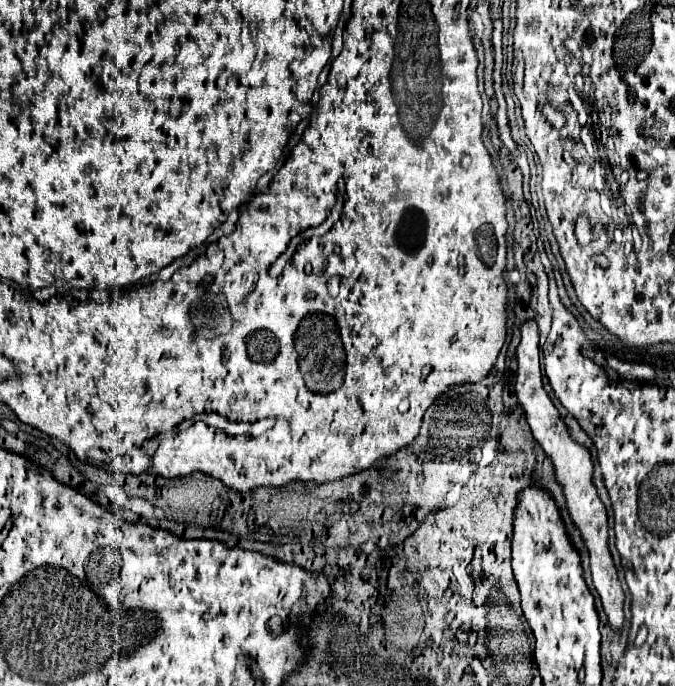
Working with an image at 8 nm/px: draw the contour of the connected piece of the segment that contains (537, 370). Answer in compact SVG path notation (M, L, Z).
M531 318L527 322L523 322L521 326L521 342L517 346L517 384L515 384L515 394L519 404L525 410L527 422L531 426L531 432L535 436L535 440L541 444L541 448L545 450L545 454L551 458L553 466L555 466L555 474L559 484L565 490L567 496L567 508L571 512L573 522L579 526L581 536L585 538L585 544L589 548L591 554L591 570L593 570L593 584L601 596L603 602L603 610L607 614L609 626L615 632L623 632L623 624L625 624L625 612L623 612L623 602L625 602L625 594L609 552L609 524L607 524L607 510L603 506L603 502L599 500L597 488L593 484L593 460L591 460L591 452L573 440L573 436L569 434L569 428L565 426L565 422L561 422L561 416L557 412L557 408L553 406L551 398L547 396L543 382L541 382L541 366L539 366L539 326L537 322Z

